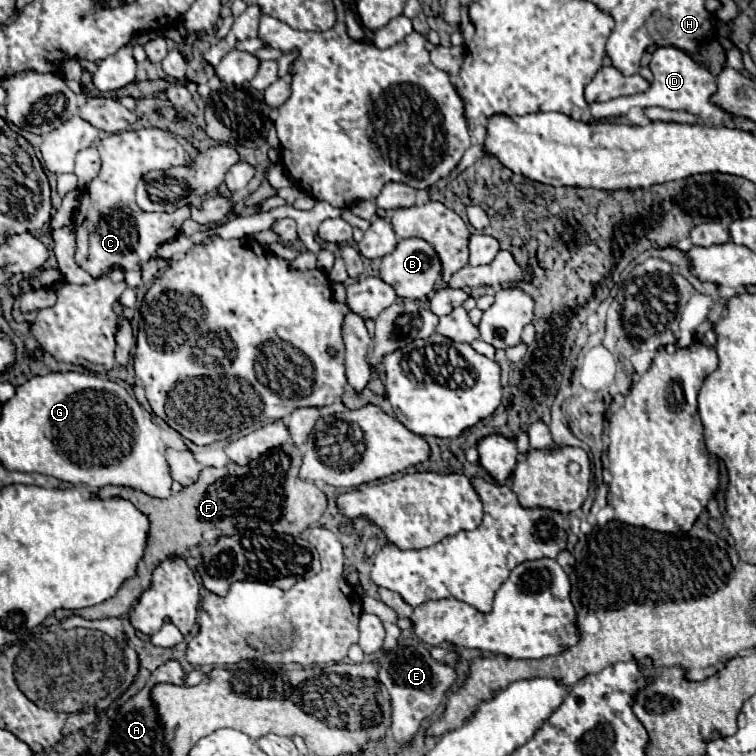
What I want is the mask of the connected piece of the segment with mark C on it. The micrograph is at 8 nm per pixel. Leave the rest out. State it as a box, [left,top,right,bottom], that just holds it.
[74,128,192,276]

